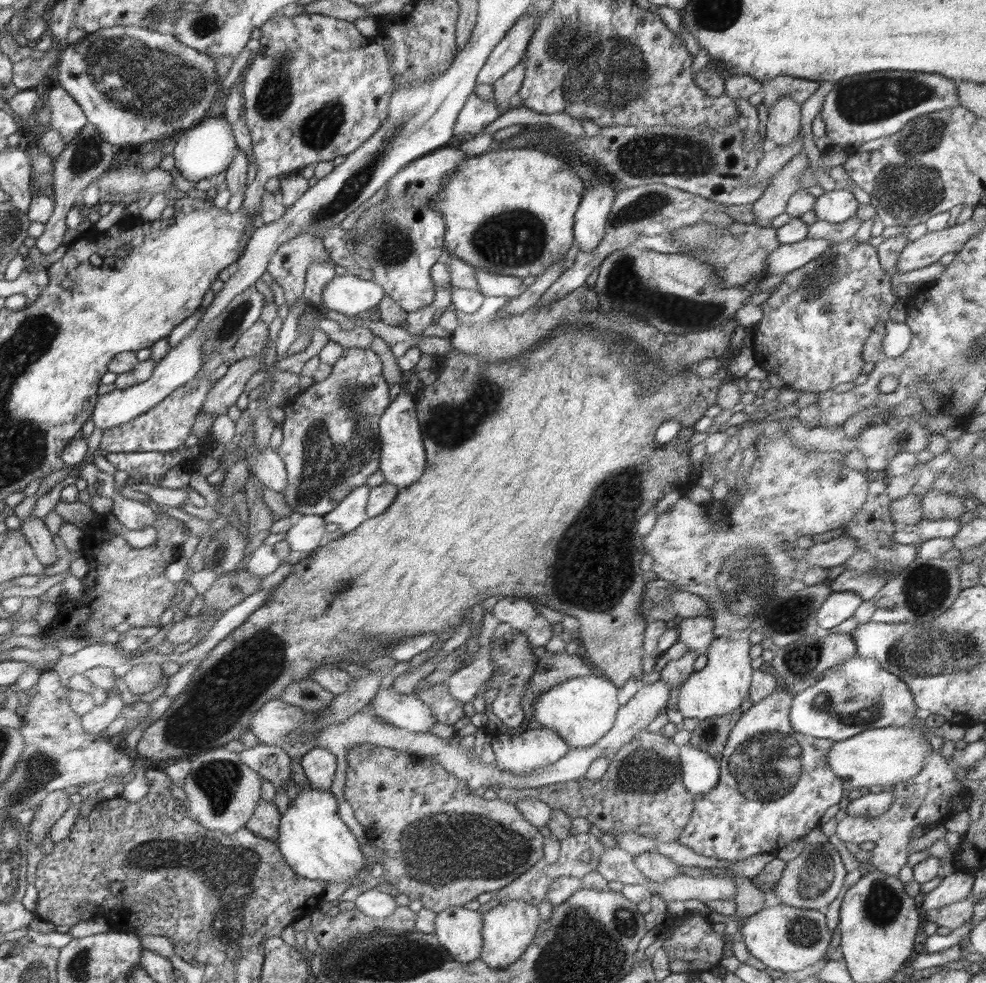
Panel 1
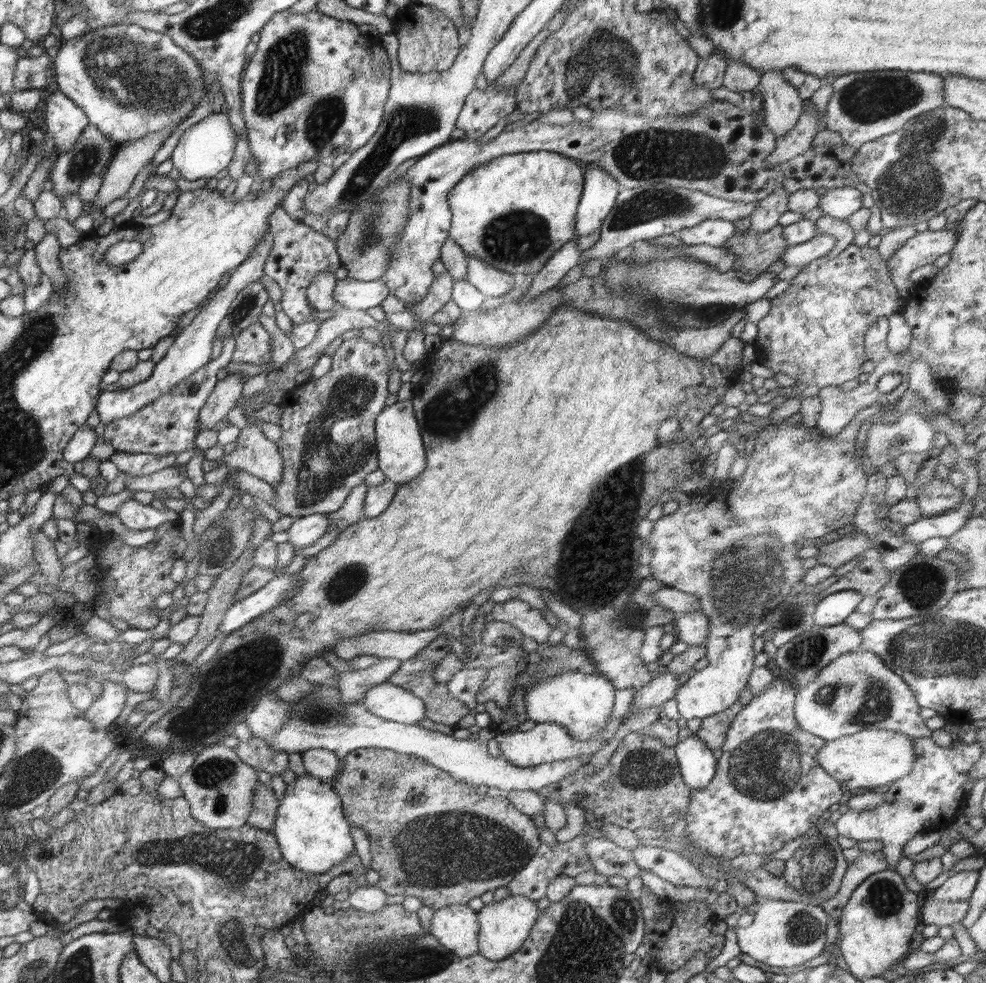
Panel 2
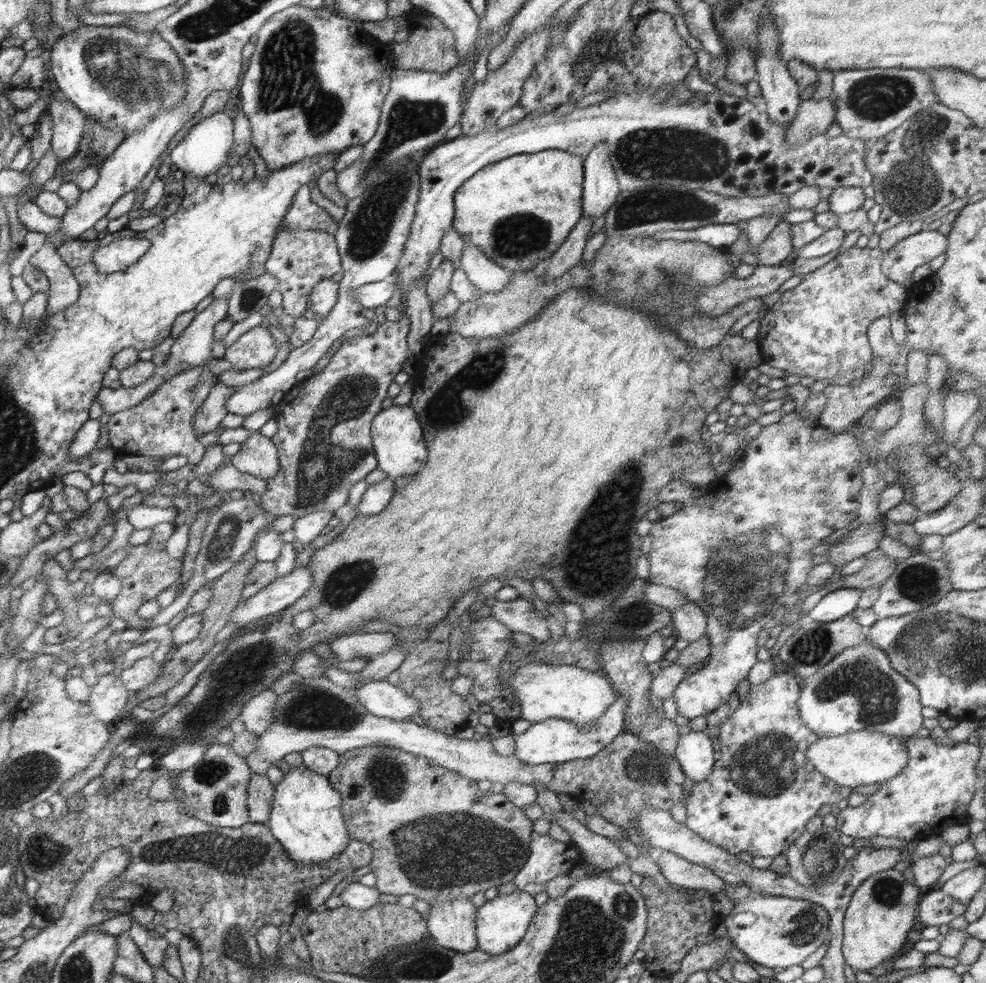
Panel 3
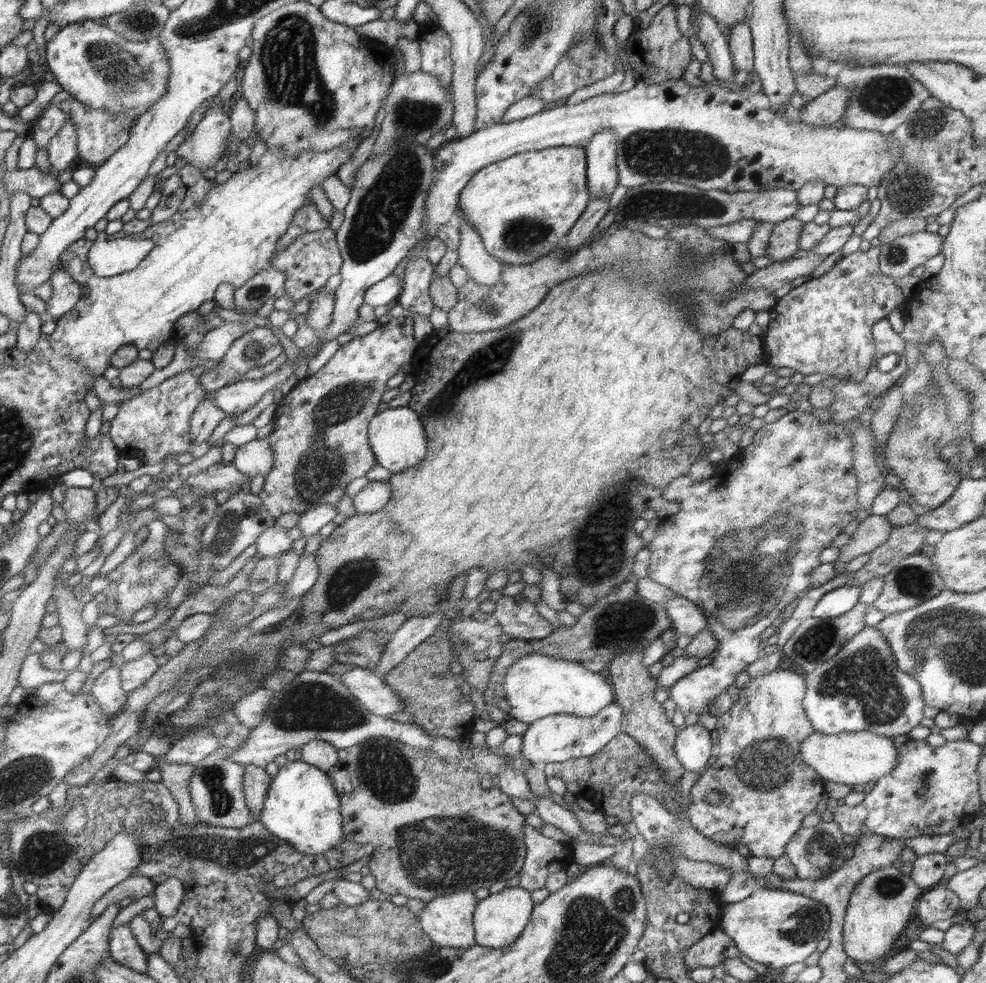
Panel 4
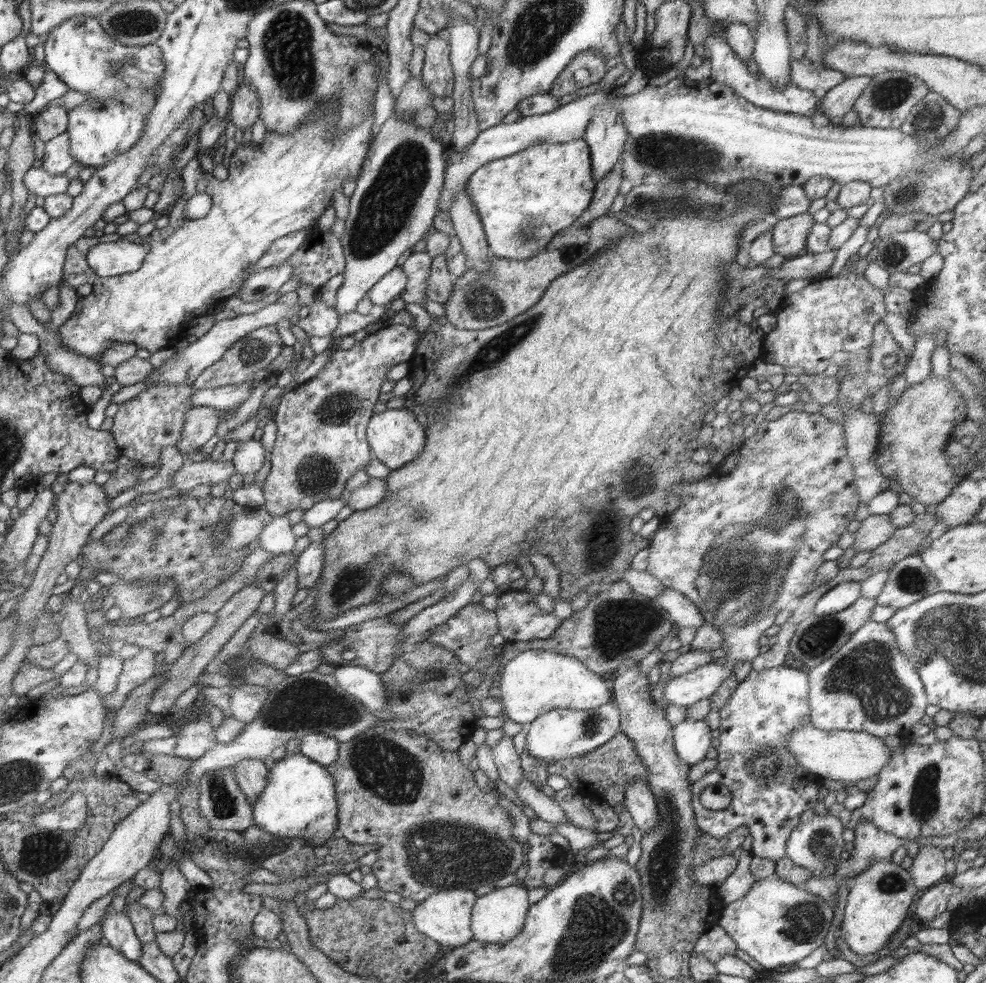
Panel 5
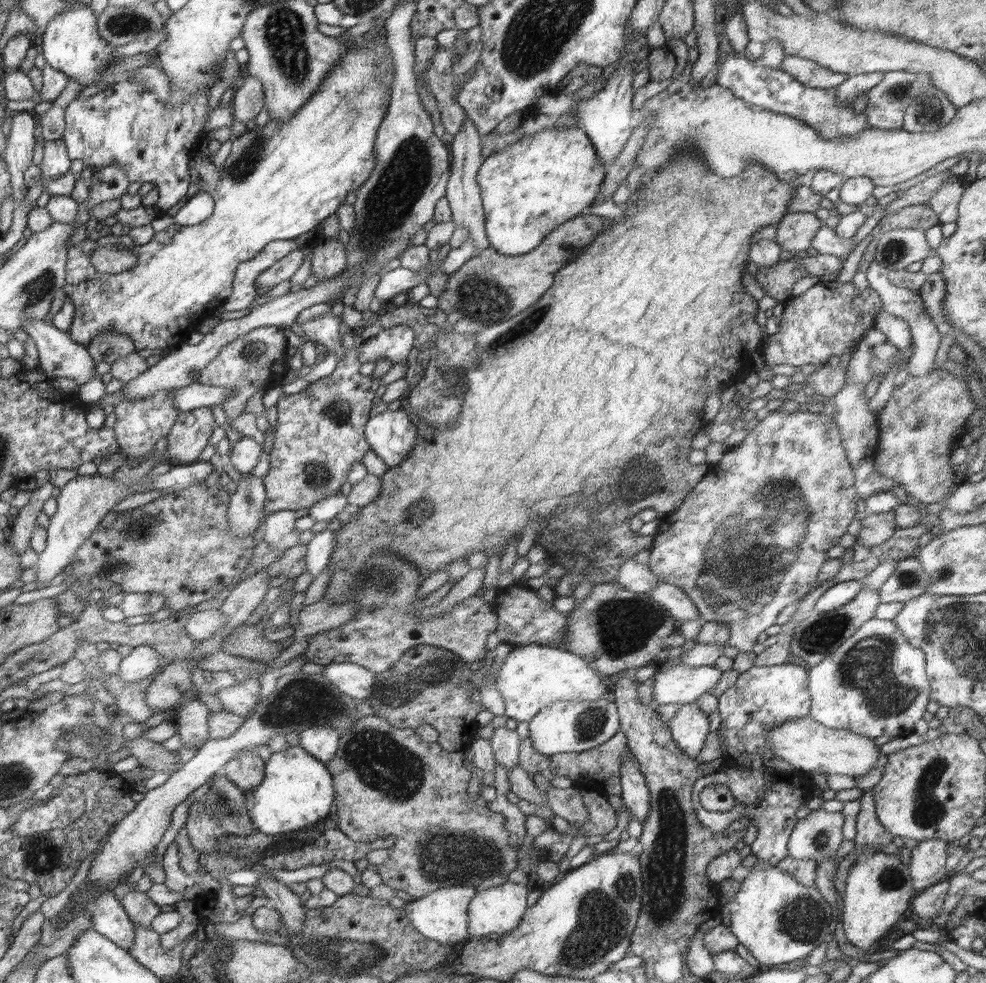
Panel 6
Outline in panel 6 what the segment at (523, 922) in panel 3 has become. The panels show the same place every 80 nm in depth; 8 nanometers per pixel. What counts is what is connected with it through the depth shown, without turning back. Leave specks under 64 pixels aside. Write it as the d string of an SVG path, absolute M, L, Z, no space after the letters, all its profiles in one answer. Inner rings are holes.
M512 882L500 884L483 892L476 892L476 896L472 898L468 907L467 923L470 938L496 939L510 935L520 925L526 913L528 894L527 886Z

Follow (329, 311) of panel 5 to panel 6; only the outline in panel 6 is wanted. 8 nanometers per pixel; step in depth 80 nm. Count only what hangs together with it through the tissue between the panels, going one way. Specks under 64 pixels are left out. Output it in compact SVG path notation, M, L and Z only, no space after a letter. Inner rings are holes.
M324 313L307 320L301 328L313 343L323 344L330 352L335 352L338 360L348 350L342 347L342 321L332 313Z

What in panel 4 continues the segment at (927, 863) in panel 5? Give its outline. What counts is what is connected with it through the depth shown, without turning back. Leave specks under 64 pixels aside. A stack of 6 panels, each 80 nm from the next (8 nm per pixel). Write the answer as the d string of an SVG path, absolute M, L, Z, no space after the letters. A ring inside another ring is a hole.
M930 853L918 855L912 864L914 869L909 875L910 879L925 891L939 884L944 877L947 862L944 853Z

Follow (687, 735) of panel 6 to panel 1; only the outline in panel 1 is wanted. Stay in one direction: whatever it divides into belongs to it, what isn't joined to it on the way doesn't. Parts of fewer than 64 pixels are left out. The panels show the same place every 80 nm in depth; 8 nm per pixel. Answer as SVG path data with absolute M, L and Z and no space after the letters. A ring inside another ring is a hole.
M687 743L679 747L679 759L683 783L690 794L706 794L718 784L720 765L714 756Z

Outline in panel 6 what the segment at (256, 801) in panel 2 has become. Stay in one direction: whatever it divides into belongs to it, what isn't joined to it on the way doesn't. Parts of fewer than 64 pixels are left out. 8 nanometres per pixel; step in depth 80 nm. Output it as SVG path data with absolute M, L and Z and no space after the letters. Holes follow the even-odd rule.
M254 751L241 752L227 762L221 771L243 792L249 792L260 786L265 777L265 762Z

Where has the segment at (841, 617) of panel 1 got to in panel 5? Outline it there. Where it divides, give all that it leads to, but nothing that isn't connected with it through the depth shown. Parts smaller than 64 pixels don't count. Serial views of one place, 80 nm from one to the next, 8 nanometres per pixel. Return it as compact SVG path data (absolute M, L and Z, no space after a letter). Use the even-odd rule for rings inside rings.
M843 582L831 588L816 603L813 614L824 616L846 610L861 597L861 582Z

